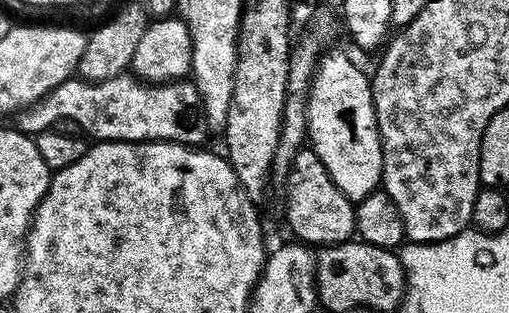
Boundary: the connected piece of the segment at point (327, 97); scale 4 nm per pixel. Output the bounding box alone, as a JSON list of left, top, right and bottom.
[308,50,384,204]

